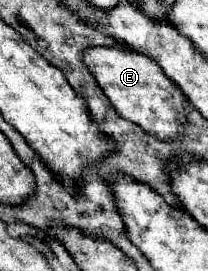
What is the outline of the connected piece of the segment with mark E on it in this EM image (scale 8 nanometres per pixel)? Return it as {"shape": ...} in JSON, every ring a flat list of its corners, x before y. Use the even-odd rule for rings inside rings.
{"shape":[[91,48,83,56,85,66,97,80,103,94,109,98,113,108,125,120,145,128,157,138,175,138,179,130,187,126,185,122,185,94,163,74,163,70,133,50,123,48]]}

